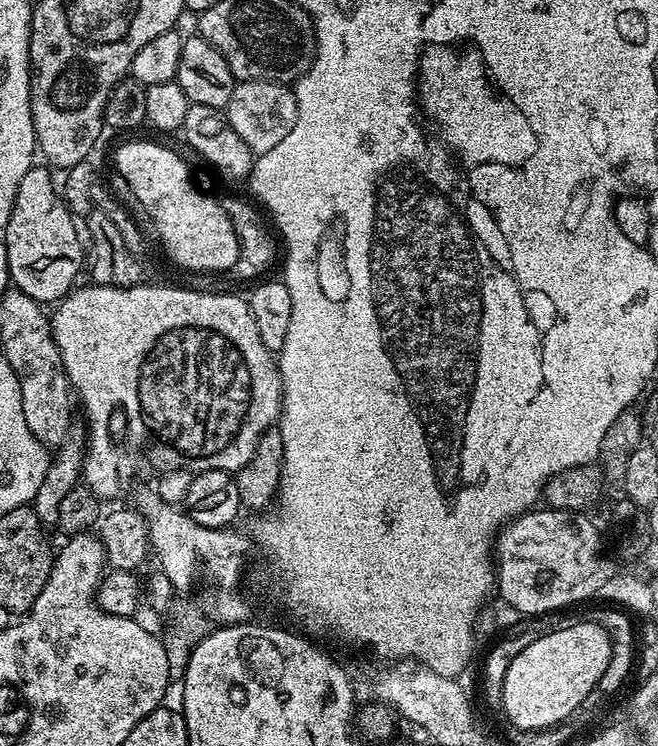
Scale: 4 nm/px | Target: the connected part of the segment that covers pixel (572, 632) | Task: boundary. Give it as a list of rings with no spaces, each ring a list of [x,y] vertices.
[[[584,618],[581,624],[568,624],[565,628],[556,628],[553,632],[546,633],[545,636],[544,633],[537,635],[536,640],[530,642],[530,646],[522,650],[506,670],[500,704],[514,729],[552,728],[567,721],[568,716],[581,706],[582,700],[598,688],[602,674],[606,674],[606,665],[610,663],[611,649],[612,643],[606,630],[602,630],[602,626],[592,623],[588,618]]]

